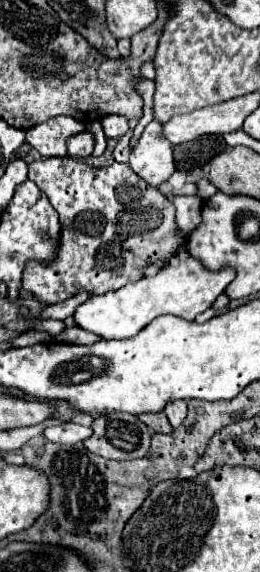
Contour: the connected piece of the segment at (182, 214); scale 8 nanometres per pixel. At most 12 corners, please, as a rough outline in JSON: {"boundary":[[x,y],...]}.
{"boundary":[[176,196],[178,228],[184,238],[202,222],[198,196]]}

